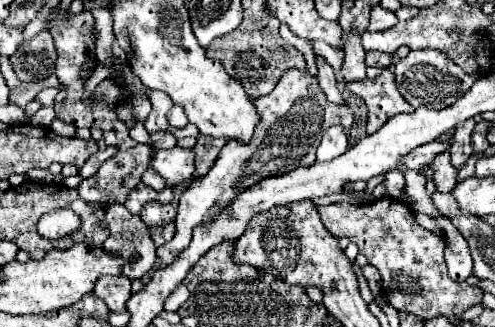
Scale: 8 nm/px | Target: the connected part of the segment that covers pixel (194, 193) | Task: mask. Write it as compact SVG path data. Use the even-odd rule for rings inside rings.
M300 70L286 72L268 96L254 100L254 106L260 114L260 122L250 142L242 144L240 140L228 140L218 160L214 160L210 172L194 180L182 192L176 216L176 234L170 242L156 250L160 268L172 264L174 256L188 248L192 230L214 220L214 216L218 216L218 212L222 212L222 208L226 208L226 204L230 204L230 200L234 200L238 192L244 192L246 188L250 188L250 184L258 184L258 180L264 180L268 176L286 174L298 166L312 164L316 160L316 146L320 144L326 128L334 124L342 128L352 128L354 124L354 112L350 110L350 106L328 102L318 86L318 80Z

